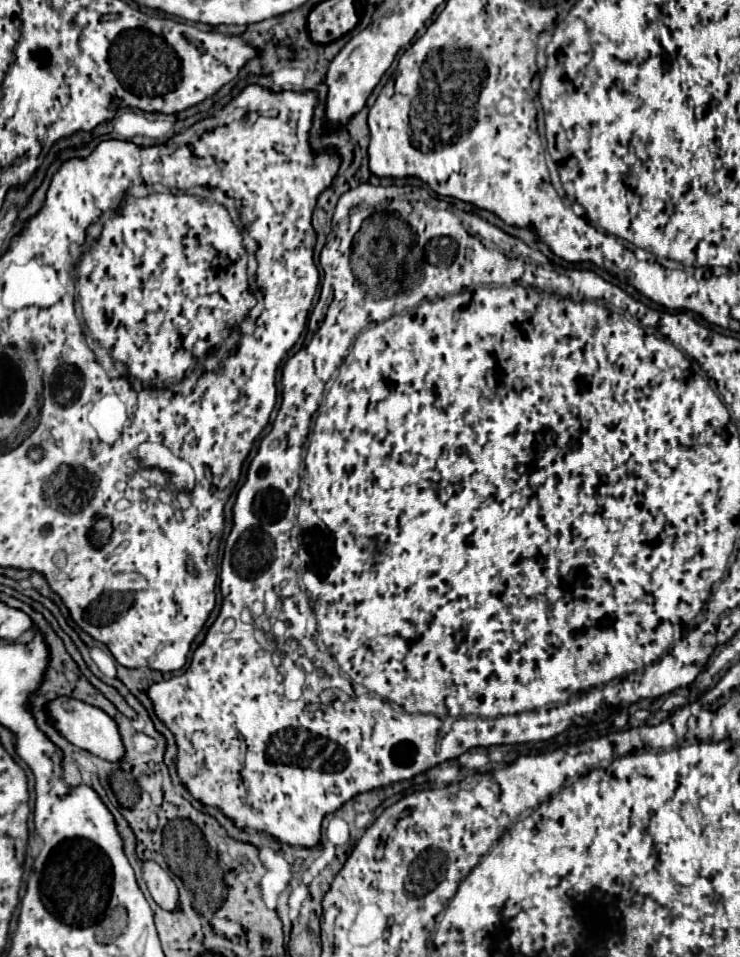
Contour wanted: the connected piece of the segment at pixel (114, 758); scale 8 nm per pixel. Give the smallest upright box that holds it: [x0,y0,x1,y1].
[49,699,125,763]

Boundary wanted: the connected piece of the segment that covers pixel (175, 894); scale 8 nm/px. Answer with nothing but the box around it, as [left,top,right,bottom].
[143,861,179,911]

